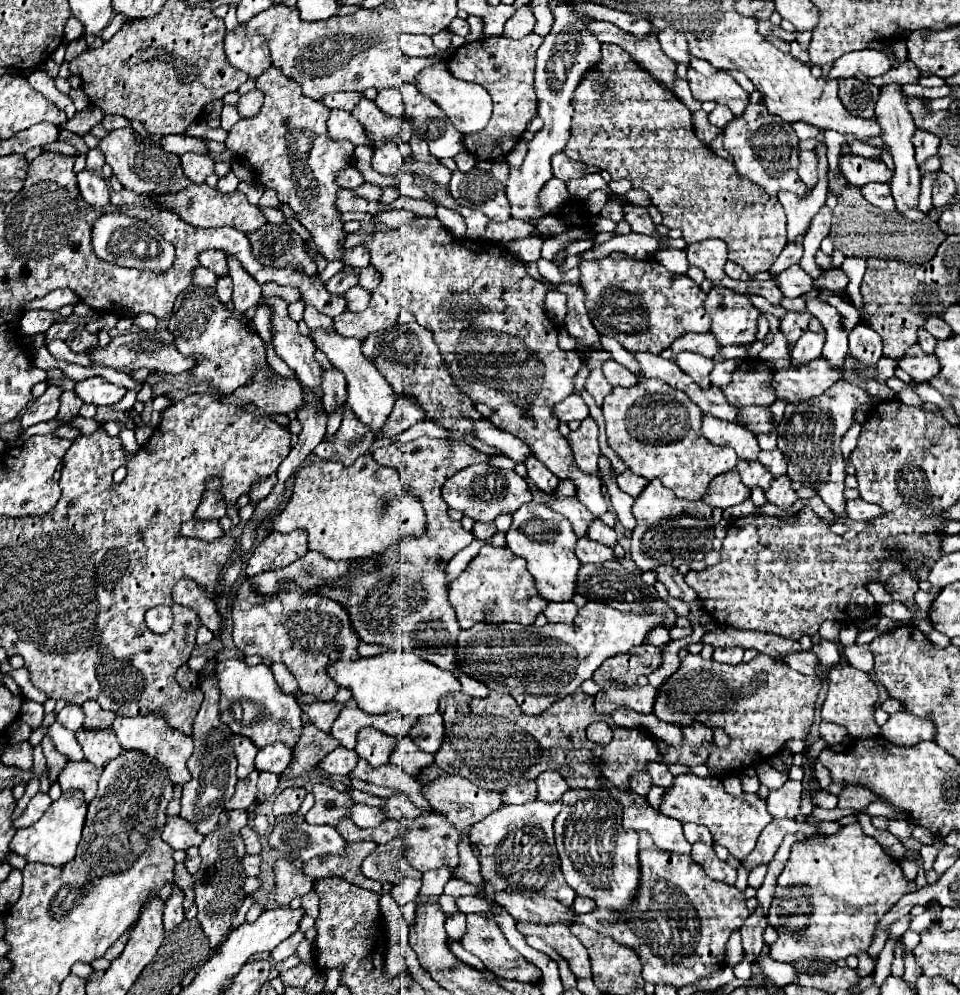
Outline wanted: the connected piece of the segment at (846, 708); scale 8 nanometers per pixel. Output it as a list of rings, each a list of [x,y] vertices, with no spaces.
[[[850,664],[834,666],[828,674],[828,696],[822,704],[822,720],[842,724],[848,728],[852,738],[872,738],[878,736],[878,726],[874,724],[872,712],[878,702],[878,688],[870,674],[852,668]]]

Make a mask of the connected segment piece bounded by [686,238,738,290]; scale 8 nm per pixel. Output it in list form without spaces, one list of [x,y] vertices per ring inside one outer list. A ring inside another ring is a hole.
[[[716,238],[716,240],[698,242],[698,244],[688,244],[686,254],[688,254],[690,266],[702,268],[710,282],[718,282],[718,284],[722,284],[730,290],[736,290],[738,282],[728,278],[726,272],[724,272],[728,252],[726,252],[726,244],[722,240]]]

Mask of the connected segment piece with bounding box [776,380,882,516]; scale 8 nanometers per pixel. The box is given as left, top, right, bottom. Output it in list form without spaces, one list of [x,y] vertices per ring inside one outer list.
[[[838,380],[818,398],[810,398],[798,404],[788,404],[784,410],[784,418],[776,430],[778,450],[786,456],[788,462],[788,476],[794,482],[800,482],[802,486],[816,490],[818,496],[826,502],[826,506],[838,516],[846,516],[844,512],[846,464],[840,452],[840,440],[854,422],[854,414],[858,408],[872,408],[880,402],[882,398],[870,396],[866,390],[858,388],[856,384]]]

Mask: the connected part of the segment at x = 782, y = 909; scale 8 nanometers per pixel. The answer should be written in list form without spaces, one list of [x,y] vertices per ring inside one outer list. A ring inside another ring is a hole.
[[[860,824],[844,826],[838,834],[812,838],[804,842],[796,842],[792,846],[790,860],[786,862],[782,874],[778,876],[776,894],[772,906],[768,910],[768,924],[778,932],[778,940],[770,946],[770,956],[778,962],[794,964],[798,958],[828,958],[832,962],[840,958],[848,958],[850,954],[860,954],[868,950],[874,932],[882,920],[882,916],[902,898],[902,894],[916,890],[916,882],[910,884],[894,858],[890,858],[882,846],[866,836]],[[794,906],[794,914],[788,914]]]

